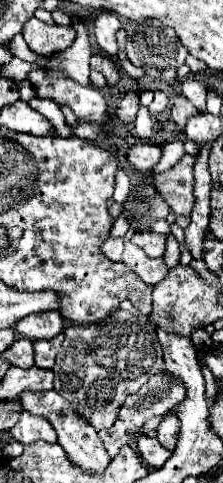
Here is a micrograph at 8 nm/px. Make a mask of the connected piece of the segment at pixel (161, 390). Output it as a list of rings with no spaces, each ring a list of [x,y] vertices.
[[[161,372],[161,374],[151,376],[151,382],[149,382],[147,386],[143,386],[135,396],[127,396],[127,400],[123,402],[123,408],[119,410],[117,422],[115,422],[109,430],[99,432],[101,440],[105,442],[105,448],[107,448],[109,456],[115,458],[121,446],[131,444],[131,440],[139,436],[141,426],[143,426],[149,418],[153,418],[153,416],[161,416],[161,414],[169,412],[173,404],[177,404],[179,400],[183,400],[183,396],[185,396],[185,392],[183,392],[181,384],[175,382],[175,380],[171,380],[171,378],[167,378],[167,372]]]

